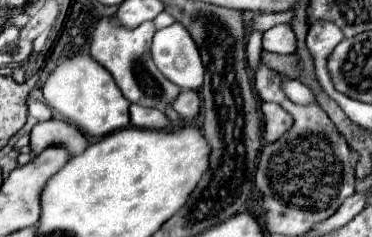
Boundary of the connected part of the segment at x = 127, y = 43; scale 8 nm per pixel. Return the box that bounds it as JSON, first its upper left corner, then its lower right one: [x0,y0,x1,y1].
[90,18,180,110]

